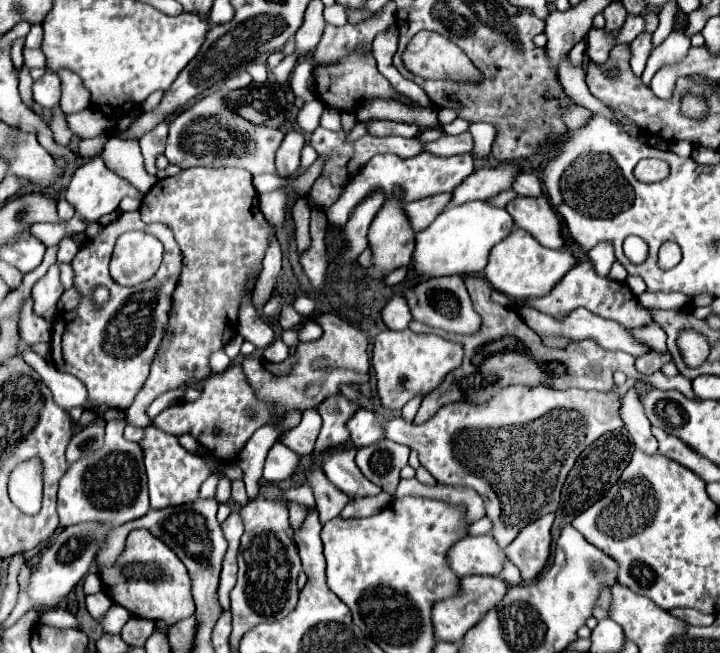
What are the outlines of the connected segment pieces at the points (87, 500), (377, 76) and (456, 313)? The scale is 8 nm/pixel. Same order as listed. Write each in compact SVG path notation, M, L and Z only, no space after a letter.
M106 420L104 448L100 448L100 452L94 452L92 456L84 456L84 460L72 464L62 476L58 488L58 514L62 528L92 520L120 526L144 516L150 510L140 446L136 442L128 442L122 432L124 422Z
M346 56L332 66L314 66L314 84L316 96L332 108L338 110L354 110L368 98L394 98L394 88L390 82L378 72L372 56Z
M452 274L452 276L438 276L438 278L422 280L416 286L406 288L404 296L412 310L412 318L432 328L442 328L446 332L458 332L458 334L472 334L472 332L478 332L480 328L480 316L472 308L462 276Z

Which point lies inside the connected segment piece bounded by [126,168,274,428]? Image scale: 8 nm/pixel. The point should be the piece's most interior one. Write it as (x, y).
(213, 212)

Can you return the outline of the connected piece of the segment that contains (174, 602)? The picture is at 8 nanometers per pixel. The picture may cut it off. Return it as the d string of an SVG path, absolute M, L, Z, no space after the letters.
M148 530L130 532L122 556L114 566L100 570L100 578L112 602L124 606L132 616L148 620L164 620L166 626L174 626L178 620L184 620L194 614L194 600L190 594L190 576L186 572L186 566L180 562L180 558L174 556L174 552L162 540L154 538Z

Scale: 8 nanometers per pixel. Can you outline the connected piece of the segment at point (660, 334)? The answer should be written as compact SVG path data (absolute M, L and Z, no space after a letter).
M650 322L648 326L636 328L634 336L640 338L640 342L648 344L654 352L666 352L666 332L660 328L658 322Z

